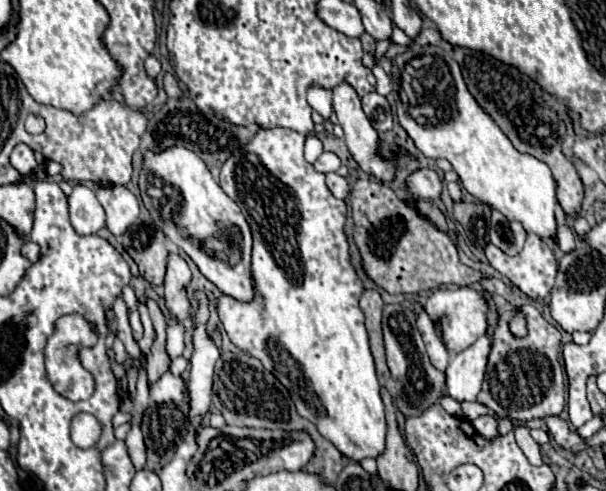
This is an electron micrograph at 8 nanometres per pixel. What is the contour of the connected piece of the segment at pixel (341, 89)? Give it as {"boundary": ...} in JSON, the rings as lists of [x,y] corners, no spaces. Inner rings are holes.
{"boundary":[[[340,83],[338,87],[332,89],[332,93],[334,93],[334,111],[338,115],[338,121],[340,121],[342,129],[344,129],[348,151],[354,157],[354,161],[358,163],[358,167],[364,173],[376,177],[382,183],[392,181],[394,175],[396,175],[396,171],[398,171],[398,161],[394,161],[394,159],[382,159],[382,155],[378,151],[380,149],[380,137],[378,137],[376,129],[370,125],[368,117],[364,115],[362,105],[360,105],[360,97],[356,95],[356,91],[348,83]]]}

